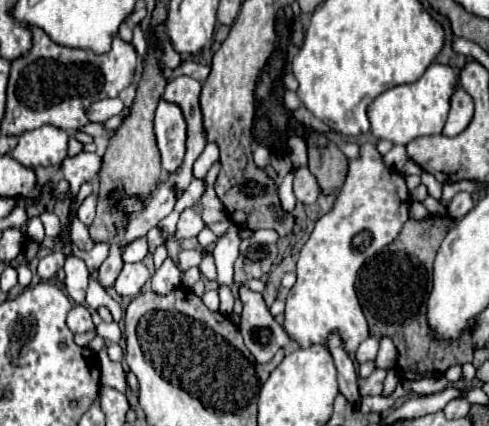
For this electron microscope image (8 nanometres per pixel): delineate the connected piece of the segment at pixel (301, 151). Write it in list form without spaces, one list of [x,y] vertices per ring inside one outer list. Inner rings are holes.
[[[299,136],[289,138],[289,158],[295,168],[307,164],[307,146],[305,146],[303,138],[299,138]]]

